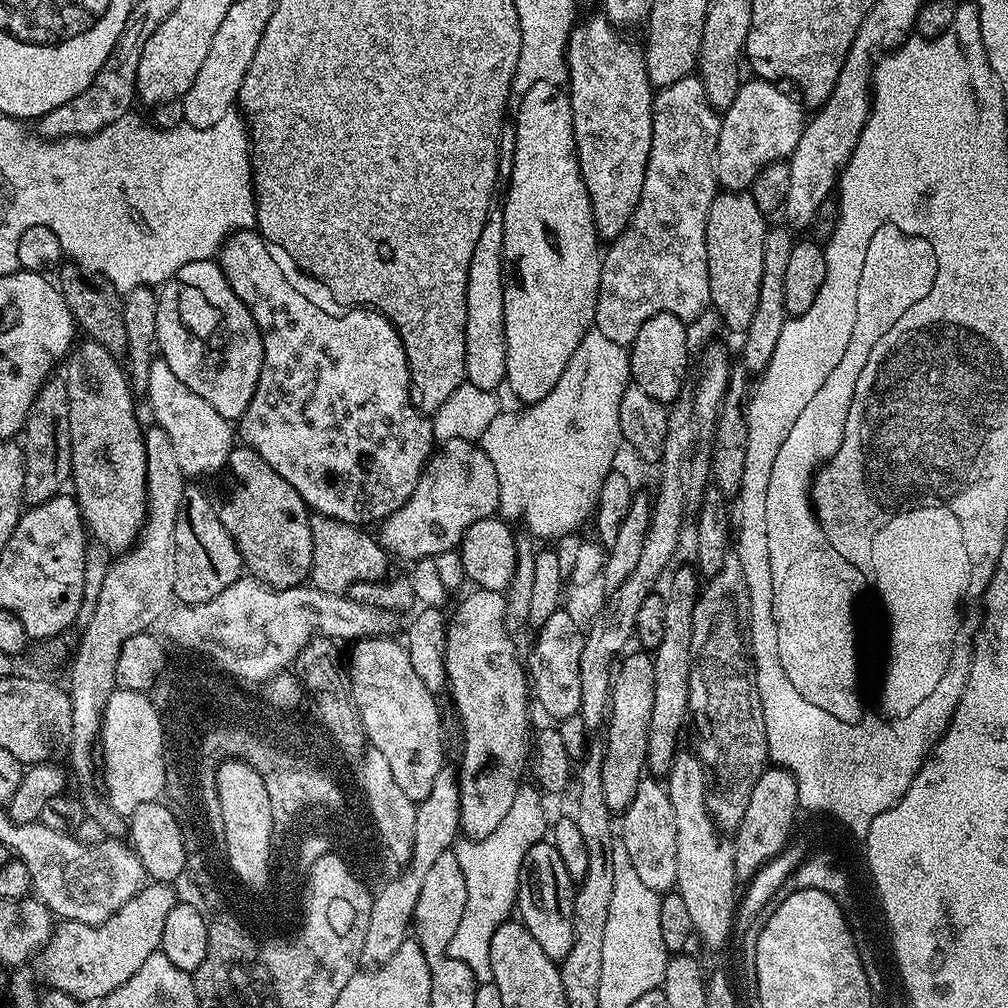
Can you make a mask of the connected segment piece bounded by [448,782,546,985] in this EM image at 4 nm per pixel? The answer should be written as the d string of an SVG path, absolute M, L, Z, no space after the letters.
M521 783L510 812L489 837L481 840L464 838L454 848L466 880L466 910L450 941L448 956L458 958L458 962L466 962L477 985L492 983L490 938L494 938L498 926L502 926L513 915L516 892L520 889L522 858L526 858L526 850L530 850L532 844L537 844L546 832L544 804L540 801L541 789L529 784Z

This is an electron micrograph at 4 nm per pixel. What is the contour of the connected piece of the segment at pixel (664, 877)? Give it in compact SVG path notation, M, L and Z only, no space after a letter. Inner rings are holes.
M643 777L630 806L621 813L620 820L620 843L626 846L638 878L655 892L664 894L671 891L677 880L677 823L674 822L673 804L668 790L657 779Z

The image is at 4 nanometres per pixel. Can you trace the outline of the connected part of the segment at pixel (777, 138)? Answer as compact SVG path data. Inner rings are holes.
M759 78L745 79L738 98L723 109L716 147L716 183L729 192L751 189L754 178L776 160L788 160L806 123L805 109L795 95L787 96L779 83Z

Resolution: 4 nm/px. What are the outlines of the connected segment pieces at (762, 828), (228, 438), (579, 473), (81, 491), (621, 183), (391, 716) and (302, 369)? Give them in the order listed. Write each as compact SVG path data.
M779 766L765 768L758 778L758 783L754 785L754 791L750 794L746 814L742 814L742 822L734 832L732 849L735 852L734 870L737 881L750 881L765 863L783 851L793 835L792 823L796 820L799 803L796 780L791 772Z
M162 358L153 359L150 366L150 386L146 393L148 404L156 415L155 423L170 438L174 454L178 457L178 466L185 477L200 476L203 472L216 472L228 463L228 456L234 447L234 428L206 398L198 398L186 382L180 381L174 370Z
M589 330L578 342L578 350L570 357L558 386L536 404L529 404L524 412L501 410L498 418L486 426L486 434L478 441L486 458L498 474L499 515L505 521L513 522L521 516L533 537L552 536L559 538L579 533L584 523L593 519L598 490L602 482L613 471L615 450L622 439L618 422L618 406L622 406L622 394L632 378L632 367L628 361L629 349L618 342L610 342L606 334Z
M87 338L81 339L67 357L67 364L68 369L63 369L62 375L66 382L66 394L70 394L70 438L72 439L72 478L70 484L73 489L76 487L74 495L80 507L80 516L84 519L84 527L90 533L91 539L95 543L97 540L102 547L109 548L112 554L123 554L135 544L140 537L141 530L144 529L145 520L148 519L148 471L146 470L146 446L144 445L145 429L140 428L140 420L136 417L136 404L132 401L134 393L131 384L128 382L125 369L122 367L121 361L112 356L110 350L106 350L106 346Z
M603 14L581 19L573 27L568 39L568 78L566 85L576 155L580 157L580 173L590 194L590 206L596 234L601 241L617 240L629 222L634 218L634 210L642 198L642 182L646 174L646 162L652 141L652 97L654 89L648 81L648 71L644 61L644 48L627 40L625 33L610 23Z
M371 636L358 639L351 645L352 660L347 661L348 681L352 684L352 699L360 715L367 743L377 748L386 757L390 771L394 774L394 782L402 789L402 794L415 804L421 804L429 796L434 786L434 778L445 768L444 760L444 728L440 725L440 708L436 705L437 697L423 685L410 662L410 654L405 645L385 636Z
M236 230L218 253L226 282L242 298L262 334L264 351L256 389L238 421L239 439L282 474L313 513L357 526L375 525L408 501L434 451L432 421L412 404L406 350L396 327L381 312L352 306L340 317L319 308L288 281L271 251L259 231Z

